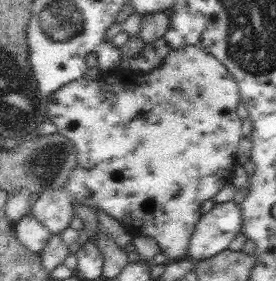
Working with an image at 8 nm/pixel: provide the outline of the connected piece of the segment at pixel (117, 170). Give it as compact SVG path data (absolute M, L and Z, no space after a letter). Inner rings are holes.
M185 45L179 49L170 50L157 68L146 73L120 69L119 71L105 73L98 80L87 80L83 76L79 80L65 84L65 86L48 96L48 118L55 123L58 132L73 143L77 152L78 164L65 184L66 189L72 194L73 202L90 206L93 210L93 207L104 210L115 220L119 220L126 225L129 232L134 235L147 235L154 238L160 246L160 252L168 260L181 259L187 256L191 235L198 220L202 217L201 204L205 200L213 198L223 186L229 183L237 165L235 153L238 150L239 142L244 137L241 133L242 120L238 115L239 101L241 101L240 88L237 79L222 62L217 60L217 57L209 54L201 45ZM173 98L177 100L177 106L171 104Z

